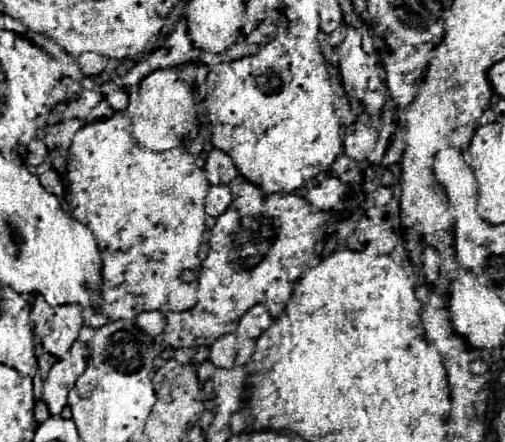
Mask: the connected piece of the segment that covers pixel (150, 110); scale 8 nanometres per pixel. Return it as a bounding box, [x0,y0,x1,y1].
[127,70,195,152]

